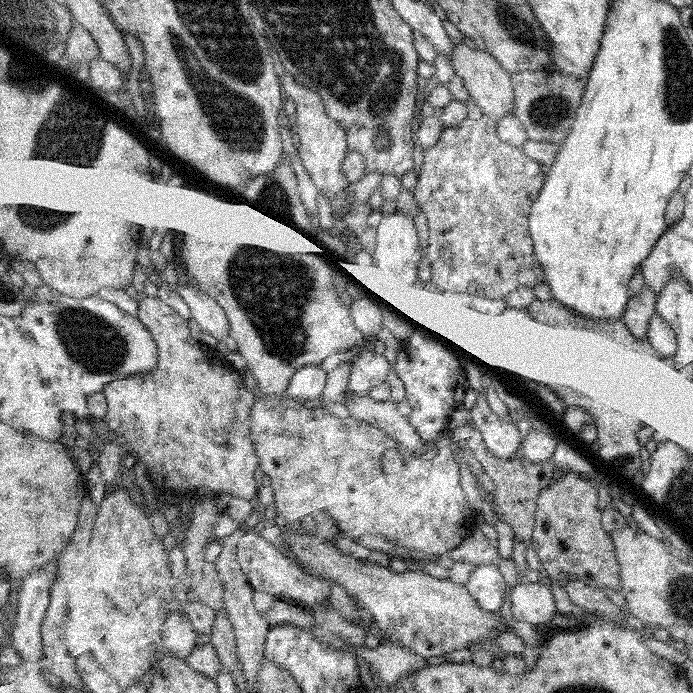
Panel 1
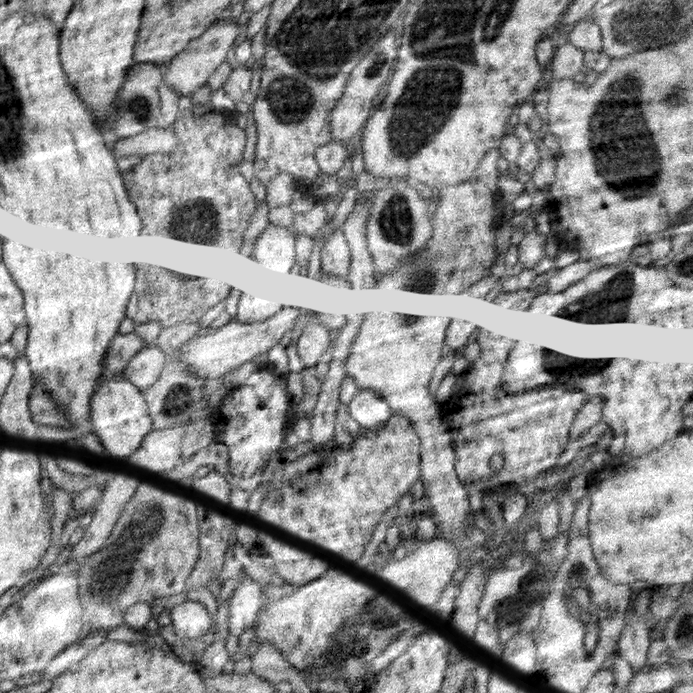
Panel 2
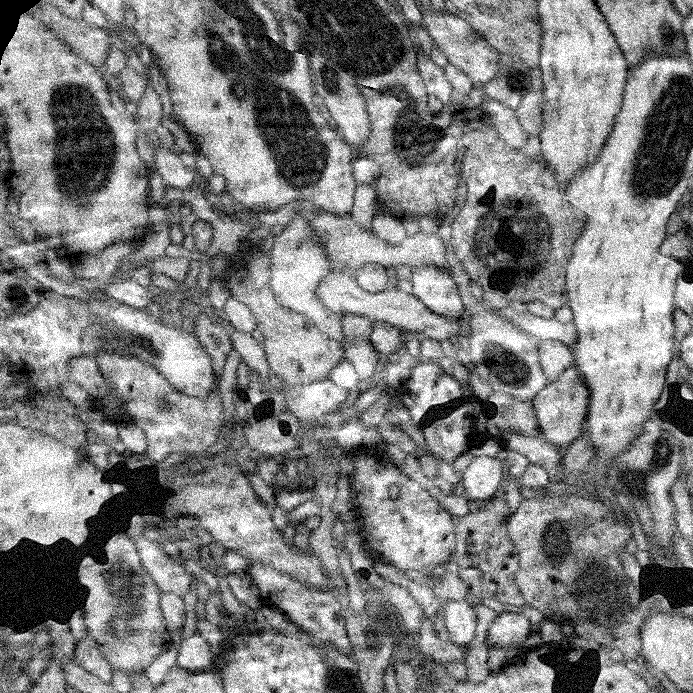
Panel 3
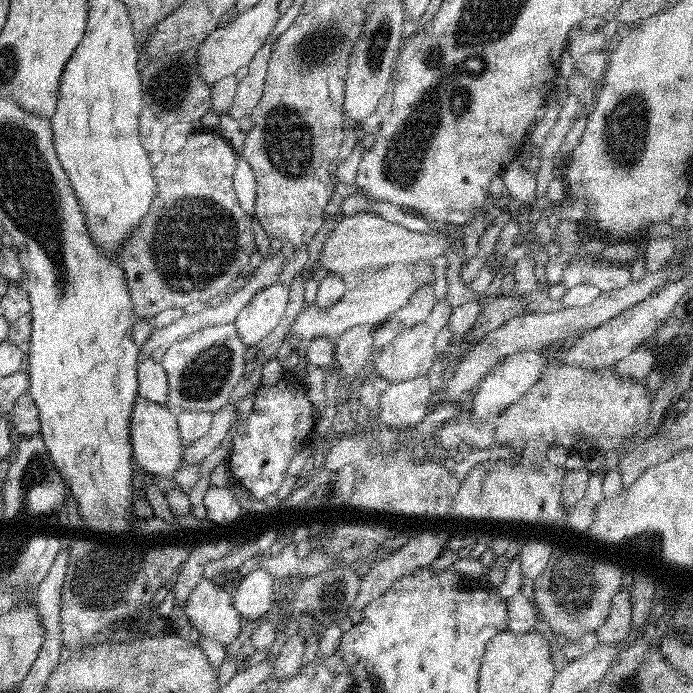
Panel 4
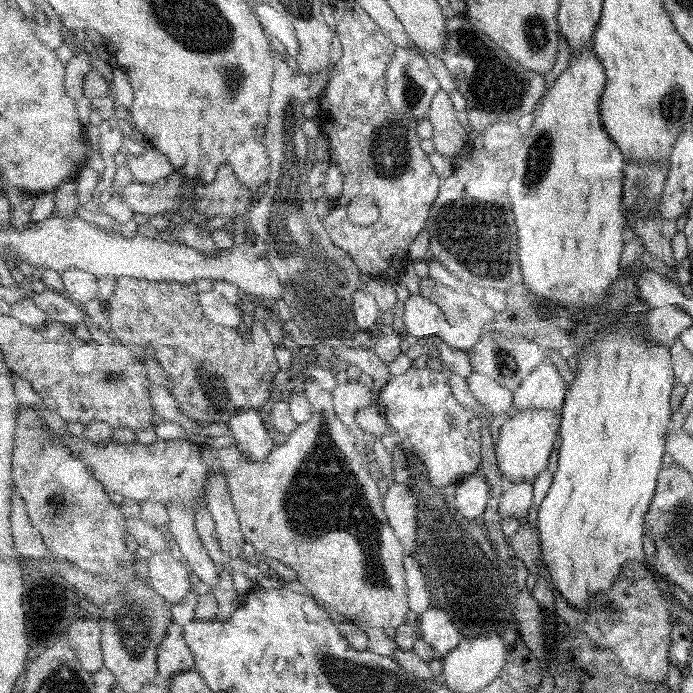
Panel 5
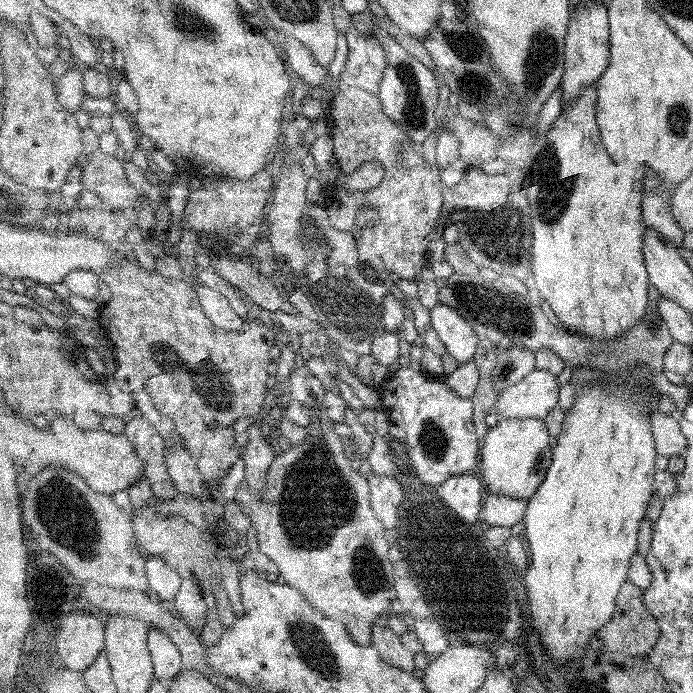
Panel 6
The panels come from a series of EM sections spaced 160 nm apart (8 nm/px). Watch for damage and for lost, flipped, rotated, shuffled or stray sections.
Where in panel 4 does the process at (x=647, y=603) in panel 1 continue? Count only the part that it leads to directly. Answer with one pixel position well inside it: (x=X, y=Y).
(x=6, y=652)

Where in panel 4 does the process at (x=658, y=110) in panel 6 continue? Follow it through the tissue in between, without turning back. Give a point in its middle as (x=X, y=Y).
(x=47, y=17)

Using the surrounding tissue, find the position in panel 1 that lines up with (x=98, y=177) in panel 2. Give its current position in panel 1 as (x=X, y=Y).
(x=573, y=179)

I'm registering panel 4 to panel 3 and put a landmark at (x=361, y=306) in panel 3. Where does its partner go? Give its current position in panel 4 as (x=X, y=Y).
(x=343, y=310)

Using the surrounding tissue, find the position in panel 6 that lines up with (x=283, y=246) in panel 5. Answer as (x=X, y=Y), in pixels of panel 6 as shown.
(x=287, y=250)

